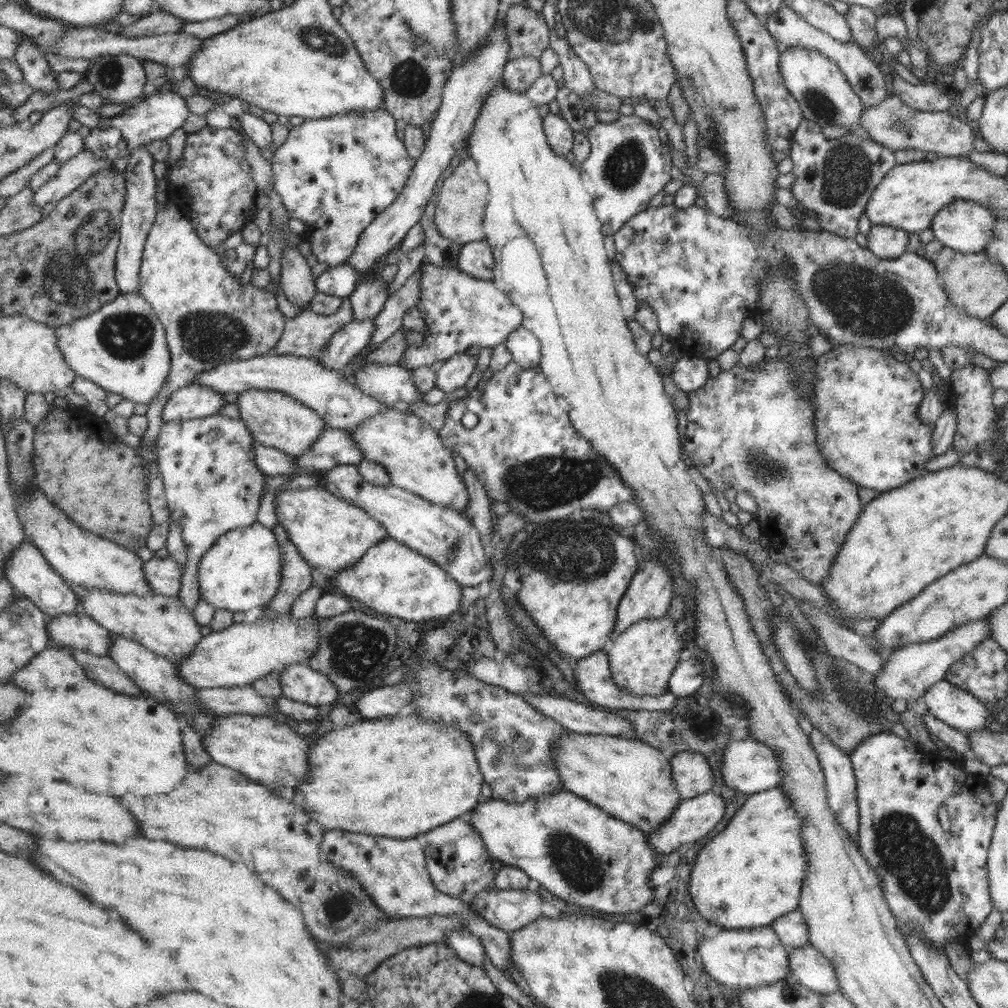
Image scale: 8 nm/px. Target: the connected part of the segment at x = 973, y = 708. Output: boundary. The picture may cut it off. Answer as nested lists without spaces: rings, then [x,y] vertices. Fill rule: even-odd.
[[[946,679],[932,684],[924,698],[930,714],[961,731],[988,731],[988,716],[1001,719],[996,708],[988,710],[984,701]]]

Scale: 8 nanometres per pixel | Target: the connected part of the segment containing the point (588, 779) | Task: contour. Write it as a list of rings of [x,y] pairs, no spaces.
[[[569,733],[556,744],[554,764],[564,790],[645,833],[658,832],[681,802],[668,758],[660,749],[636,738]]]

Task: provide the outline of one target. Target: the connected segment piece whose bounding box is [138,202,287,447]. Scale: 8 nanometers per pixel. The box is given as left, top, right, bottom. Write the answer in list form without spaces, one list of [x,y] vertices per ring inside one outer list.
[[[172,202],[162,204],[148,232],[139,272],[139,294],[151,304],[166,333],[170,349],[170,374],[160,394],[148,404],[146,446],[156,446],[162,412],[172,391],[220,364],[272,353],[284,330],[284,313],[278,309],[273,292],[242,282],[220,261],[194,230],[187,214]]]

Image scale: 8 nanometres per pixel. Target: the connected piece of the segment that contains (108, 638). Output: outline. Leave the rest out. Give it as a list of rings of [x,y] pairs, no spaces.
[[[58,614],[48,618],[48,644],[54,648],[75,647],[96,656],[107,656],[115,634],[88,615]]]

